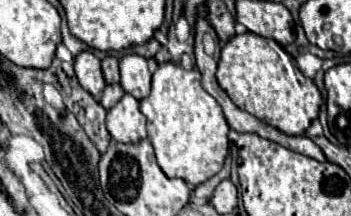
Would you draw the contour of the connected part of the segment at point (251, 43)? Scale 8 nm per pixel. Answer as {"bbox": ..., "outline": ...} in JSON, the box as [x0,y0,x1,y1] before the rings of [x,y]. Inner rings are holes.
{"bbox":[216,31,322,135],"outline":[[[248,31],[234,35],[222,47],[216,79],[240,109],[286,135],[304,135],[310,123],[318,117],[322,95],[314,81],[302,75],[293,56],[283,46],[256,33]]]}

